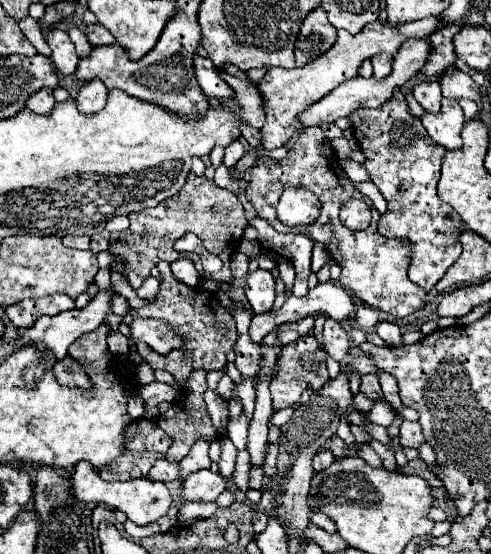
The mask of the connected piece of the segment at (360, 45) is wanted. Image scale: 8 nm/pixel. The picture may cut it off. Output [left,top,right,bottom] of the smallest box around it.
[232,16,440,180]

